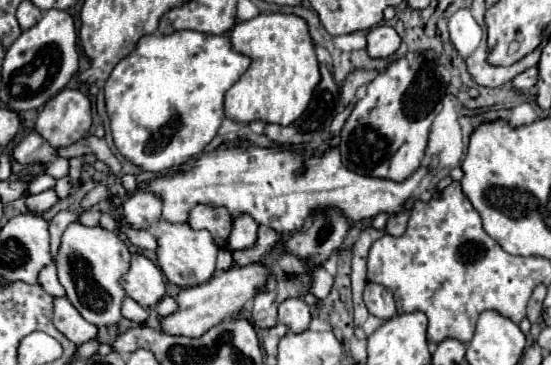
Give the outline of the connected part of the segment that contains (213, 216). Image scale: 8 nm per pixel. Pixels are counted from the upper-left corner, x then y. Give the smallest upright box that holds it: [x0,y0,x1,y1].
[190,206,232,246]

